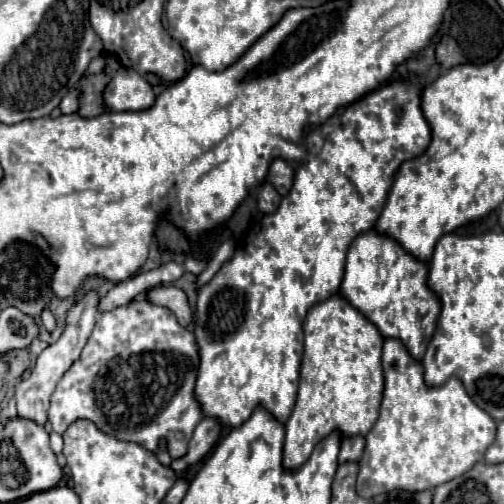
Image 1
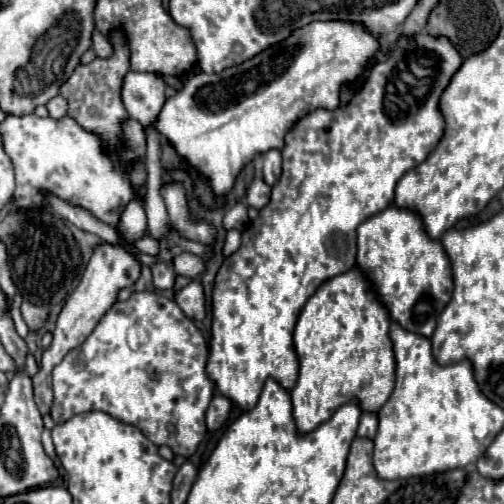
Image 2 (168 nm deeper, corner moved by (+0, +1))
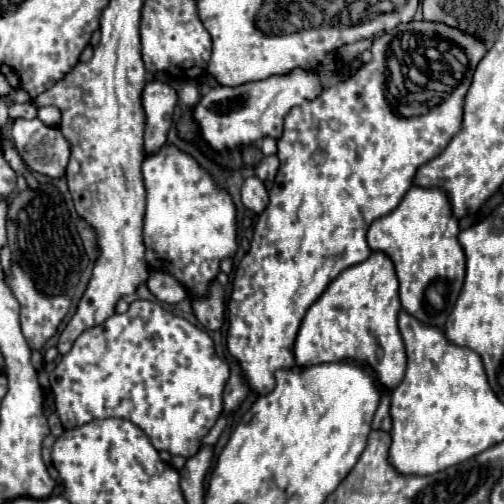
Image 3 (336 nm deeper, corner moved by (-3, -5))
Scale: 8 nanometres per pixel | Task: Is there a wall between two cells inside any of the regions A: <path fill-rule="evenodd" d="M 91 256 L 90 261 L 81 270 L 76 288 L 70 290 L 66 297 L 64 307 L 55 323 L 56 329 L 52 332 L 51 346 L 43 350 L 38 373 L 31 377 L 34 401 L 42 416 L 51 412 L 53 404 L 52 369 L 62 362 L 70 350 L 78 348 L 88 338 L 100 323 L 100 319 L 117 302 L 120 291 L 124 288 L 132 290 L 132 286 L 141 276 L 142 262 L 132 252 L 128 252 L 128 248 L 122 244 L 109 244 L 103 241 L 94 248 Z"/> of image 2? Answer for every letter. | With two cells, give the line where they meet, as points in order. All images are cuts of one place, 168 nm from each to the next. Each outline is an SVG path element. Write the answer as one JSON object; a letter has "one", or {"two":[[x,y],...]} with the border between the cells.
{"A":"one"}

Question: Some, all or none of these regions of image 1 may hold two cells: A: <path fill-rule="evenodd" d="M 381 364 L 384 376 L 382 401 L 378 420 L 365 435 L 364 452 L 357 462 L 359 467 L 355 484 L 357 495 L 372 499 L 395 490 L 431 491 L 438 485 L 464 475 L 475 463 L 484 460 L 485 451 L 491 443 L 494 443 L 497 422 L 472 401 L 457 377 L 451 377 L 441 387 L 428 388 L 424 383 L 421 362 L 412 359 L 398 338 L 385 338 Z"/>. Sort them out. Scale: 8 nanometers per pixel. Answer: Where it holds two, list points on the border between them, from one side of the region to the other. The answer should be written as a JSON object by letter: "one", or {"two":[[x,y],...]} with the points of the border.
{"A":"one"}

